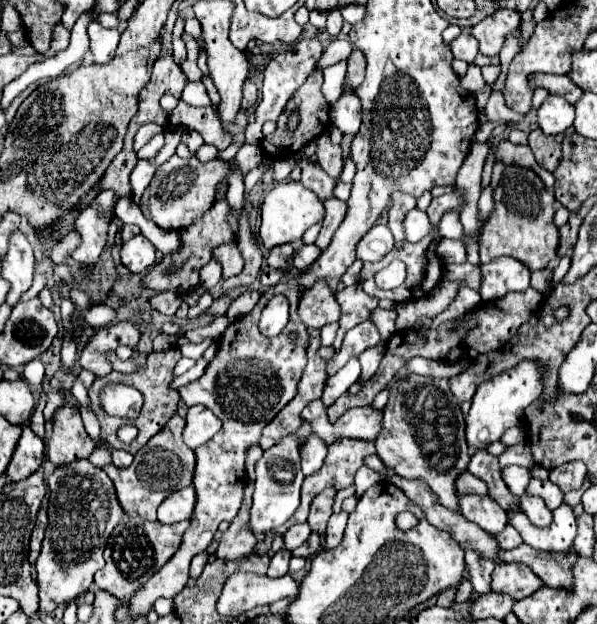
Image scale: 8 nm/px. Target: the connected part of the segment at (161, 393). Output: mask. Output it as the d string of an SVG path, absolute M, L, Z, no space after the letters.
M171 348L171 350L167 350L167 352L151 352L151 354L147 356L147 364L145 364L143 368L139 368L137 372L131 372L131 374L109 372L109 374L103 376L103 378L95 378L93 386L89 388L91 410L95 412L95 416L97 416L99 424L101 424L101 436L103 436L113 448L119 446L115 432L117 432L117 428L119 428L121 424L125 424L125 418L115 418L115 416L109 416L109 414L105 414L105 412L101 410L101 406L99 406L99 390L101 390L105 384L109 384L109 382L125 382L125 384L129 384L129 386L135 386L135 388L143 394L145 402L143 402L143 408L141 408L139 416L133 418L133 420L129 420L131 424L135 424L135 426L139 428L139 436L137 436L137 440L135 440L135 446L141 448L141 446L145 446L145 444L149 442L149 438L155 436L155 434L167 424L167 420L177 412L179 392L173 392L173 390L169 388L169 384L171 384L171 380L173 380L173 368L175 368L175 364L177 364L179 360L181 360L181 352L179 352L177 348Z

